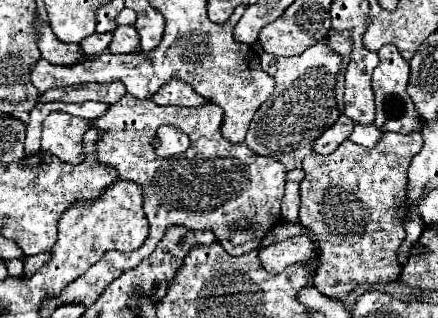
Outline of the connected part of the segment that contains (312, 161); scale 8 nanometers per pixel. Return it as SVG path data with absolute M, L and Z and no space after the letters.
M382 132L380 140L372 148L358 146L350 140L342 142L338 150L328 156L310 154L302 162L304 180L300 184L300 224L318 238L318 268L314 274L314 286L330 298L346 298L350 290L360 284L386 284L400 278L402 266L398 266L398 250L406 238L404 220L408 206L408 166L416 152L422 148L422 134L398 134Z

